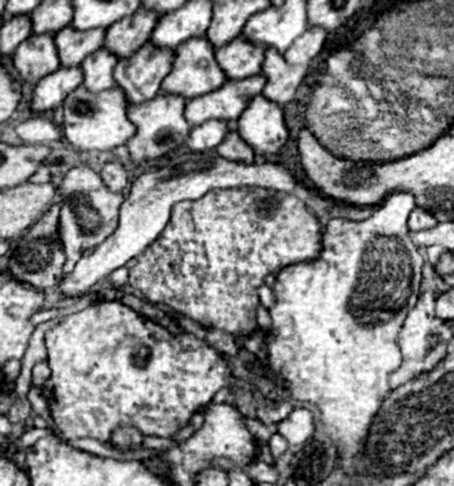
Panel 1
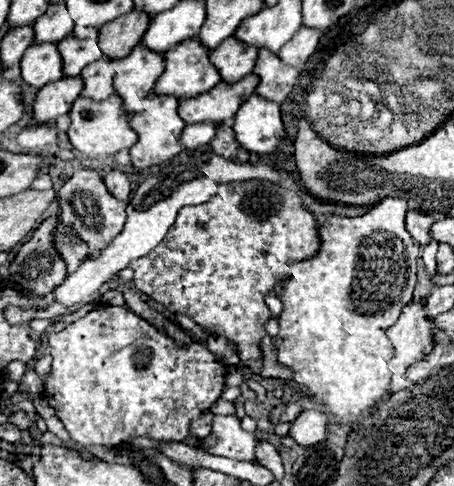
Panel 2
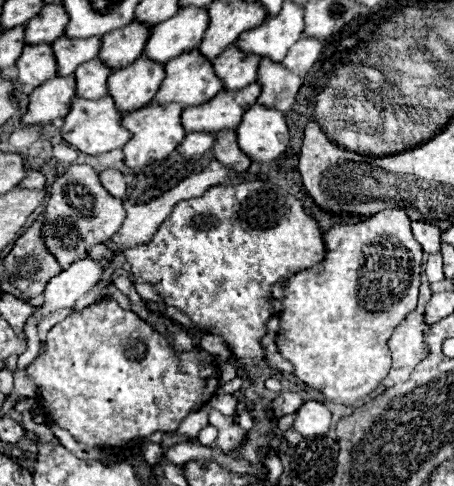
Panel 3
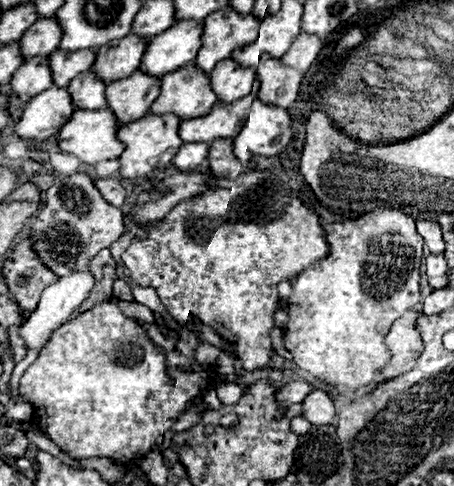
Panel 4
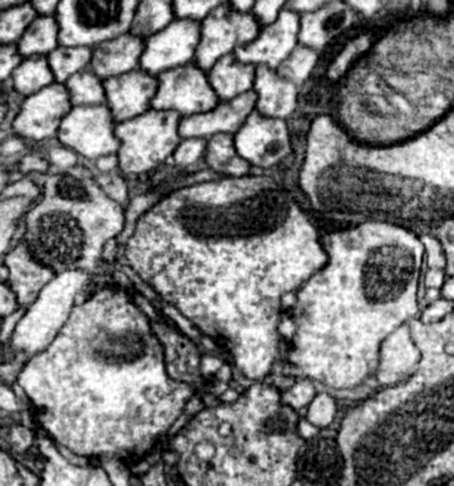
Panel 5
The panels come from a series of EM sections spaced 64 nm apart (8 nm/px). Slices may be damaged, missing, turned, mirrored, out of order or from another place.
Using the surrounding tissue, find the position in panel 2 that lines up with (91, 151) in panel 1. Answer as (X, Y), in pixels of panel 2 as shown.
(95, 155)

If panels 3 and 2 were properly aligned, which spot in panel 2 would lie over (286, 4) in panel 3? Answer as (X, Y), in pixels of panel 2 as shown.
(282, 0)

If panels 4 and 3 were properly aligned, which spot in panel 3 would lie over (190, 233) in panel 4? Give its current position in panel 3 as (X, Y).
(191, 226)

